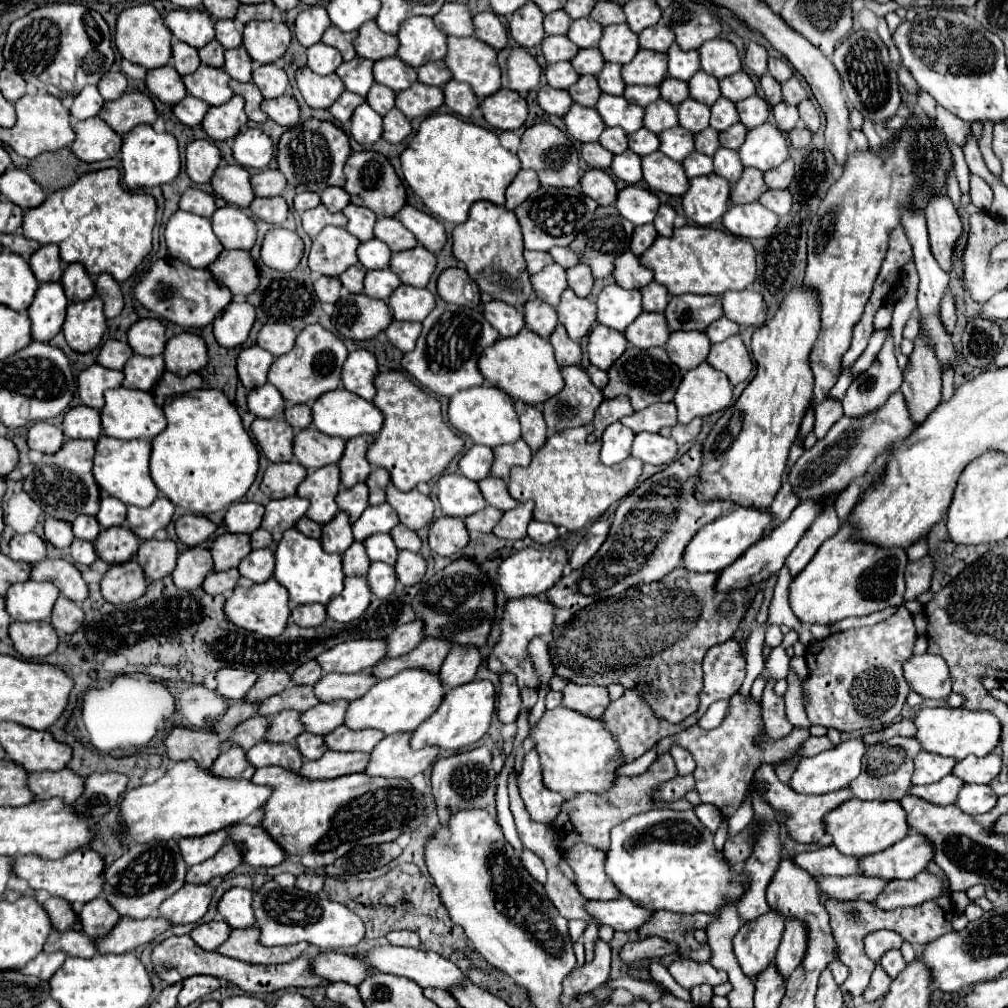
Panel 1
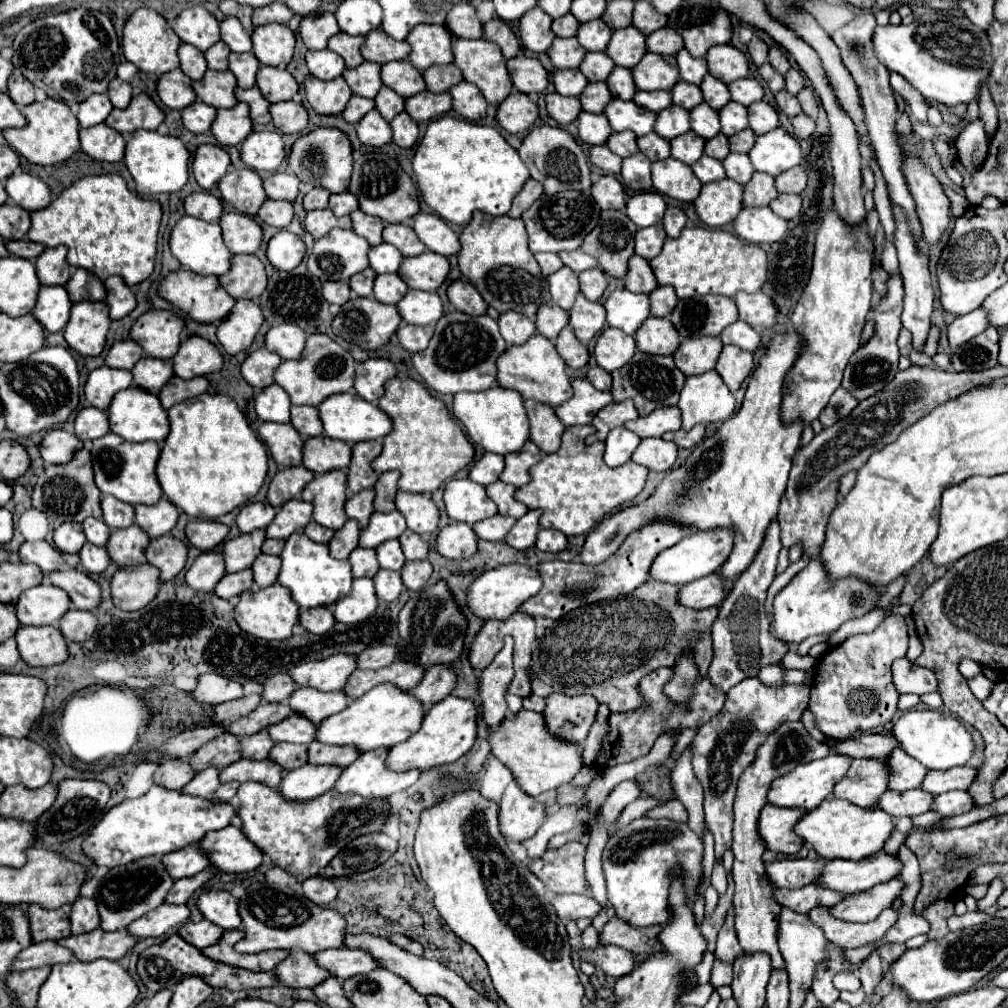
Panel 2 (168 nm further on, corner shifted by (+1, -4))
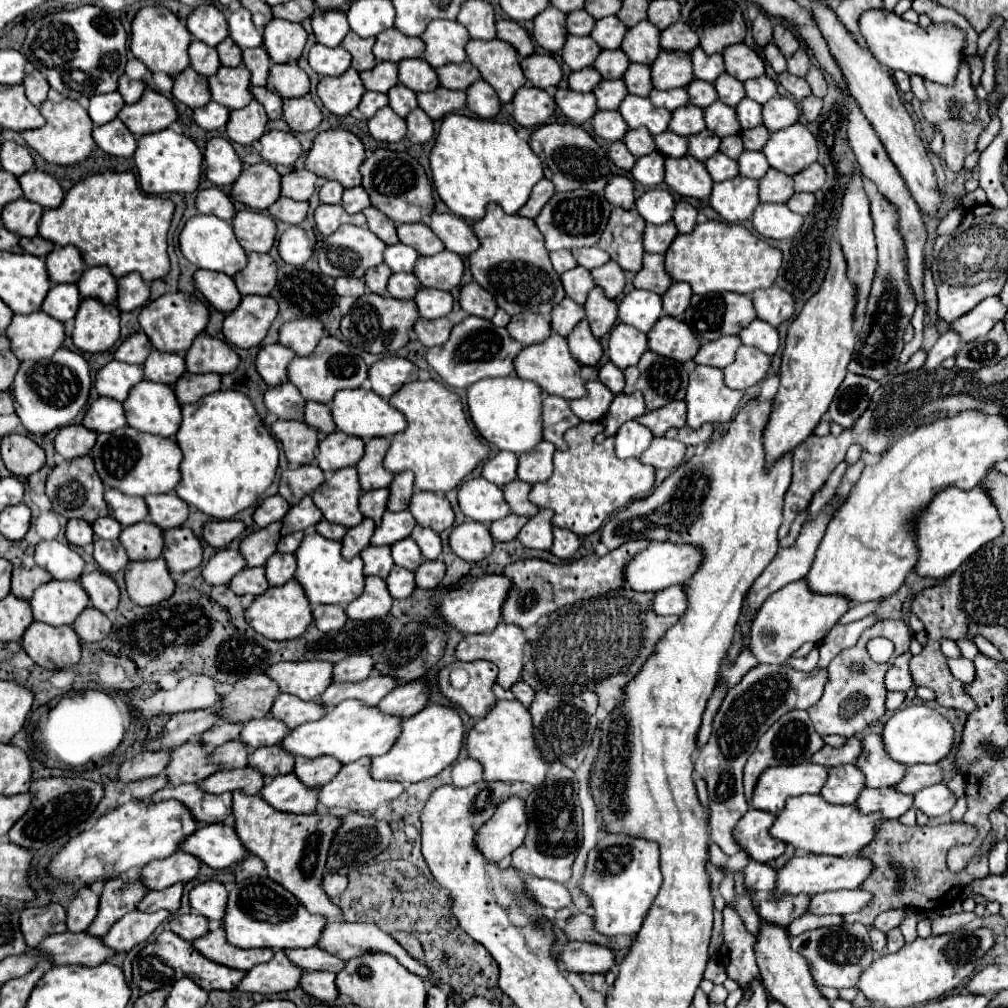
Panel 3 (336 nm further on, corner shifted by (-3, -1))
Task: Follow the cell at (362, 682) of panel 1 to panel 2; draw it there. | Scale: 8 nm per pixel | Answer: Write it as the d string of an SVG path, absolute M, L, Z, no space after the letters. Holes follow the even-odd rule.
M300 687L290 697L290 707L294 713L310 719L312 723L320 723L324 717L340 713L348 705L348 697L342 691L322 693L316 689Z

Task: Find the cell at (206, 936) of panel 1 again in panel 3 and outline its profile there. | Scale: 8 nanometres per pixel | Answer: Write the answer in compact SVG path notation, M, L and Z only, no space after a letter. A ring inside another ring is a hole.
M184 914L184 916L176 916L170 920L170 930L176 932L178 936L182 936L184 940L196 940L202 938L204 934L208 934L208 920L200 914Z

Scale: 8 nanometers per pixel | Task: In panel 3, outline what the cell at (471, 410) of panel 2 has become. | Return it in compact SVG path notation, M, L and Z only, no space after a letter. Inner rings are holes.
M518 376L480 380L468 388L468 412L470 418L490 444L499 450L520 454L529 452L542 440L542 390L534 382L520 380Z

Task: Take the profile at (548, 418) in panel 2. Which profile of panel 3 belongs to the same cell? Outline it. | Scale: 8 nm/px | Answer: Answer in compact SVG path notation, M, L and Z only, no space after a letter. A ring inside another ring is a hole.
M546 396L542 402L542 420L544 420L544 440L552 442L558 450L566 450L564 432L578 426L580 418L576 418L564 398Z

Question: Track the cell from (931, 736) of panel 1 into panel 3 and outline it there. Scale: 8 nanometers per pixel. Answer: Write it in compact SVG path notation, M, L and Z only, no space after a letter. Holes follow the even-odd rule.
M914 704L914 706L908 706L904 710L898 710L886 722L882 738L884 738L888 754L892 754L892 758L896 758L898 762L904 762L906 766L912 766L912 764L938 764L942 758L946 758L952 752L954 726L938 710L934 710L926 704Z

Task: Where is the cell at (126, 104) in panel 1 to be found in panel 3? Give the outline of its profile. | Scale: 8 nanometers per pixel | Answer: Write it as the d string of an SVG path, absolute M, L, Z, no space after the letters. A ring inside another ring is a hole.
M148 88L136 104L126 104L118 112L118 118L134 136L144 136L168 128L178 118L178 114L170 98Z

